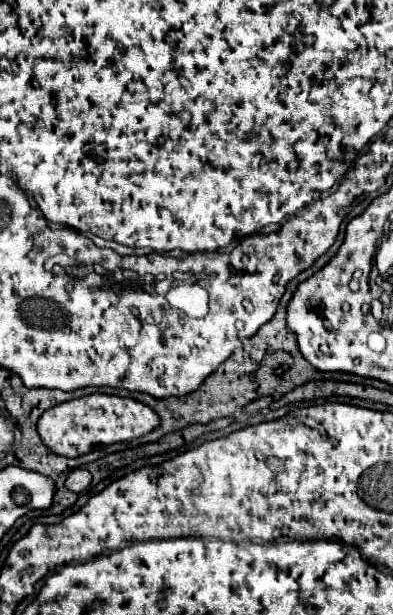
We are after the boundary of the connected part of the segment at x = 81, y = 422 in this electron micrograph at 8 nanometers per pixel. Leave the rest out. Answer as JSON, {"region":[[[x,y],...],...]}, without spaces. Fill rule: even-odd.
{"region":[[[90,394],[68,400],[64,404],[56,404],[48,408],[38,420],[38,432],[42,442],[52,452],[68,458],[78,458],[82,454],[88,454],[96,444],[110,446],[116,442],[126,442],[144,436],[156,430],[158,426],[160,426],[160,418],[150,406],[132,398],[108,396],[108,394]]]}

